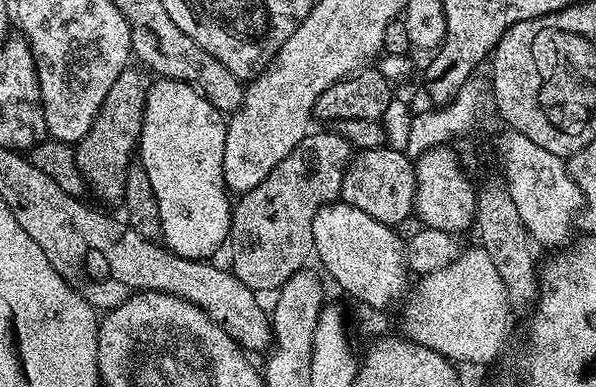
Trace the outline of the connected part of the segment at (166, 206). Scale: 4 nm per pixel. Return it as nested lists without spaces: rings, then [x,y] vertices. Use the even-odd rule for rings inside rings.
[[[160,78],[147,92],[138,162],[146,168],[158,196],[163,245],[183,258],[211,259],[232,233],[234,202],[224,183],[222,164],[228,135],[225,115],[185,82]]]

